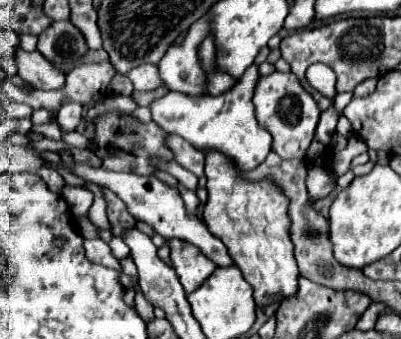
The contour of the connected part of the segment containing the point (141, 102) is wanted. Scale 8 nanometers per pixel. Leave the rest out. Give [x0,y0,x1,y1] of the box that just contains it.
[133,87,167,107]

